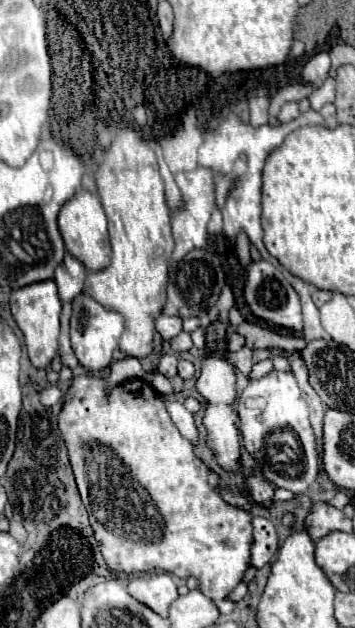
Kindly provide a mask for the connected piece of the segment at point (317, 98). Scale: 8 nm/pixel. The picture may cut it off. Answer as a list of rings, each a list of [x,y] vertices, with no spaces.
[[[323,85],[321,89],[317,89],[317,91],[309,97],[309,103],[311,103],[311,107],[313,107],[315,111],[319,111],[323,105],[331,103],[333,99],[335,99],[335,89],[333,89],[333,85]]]

